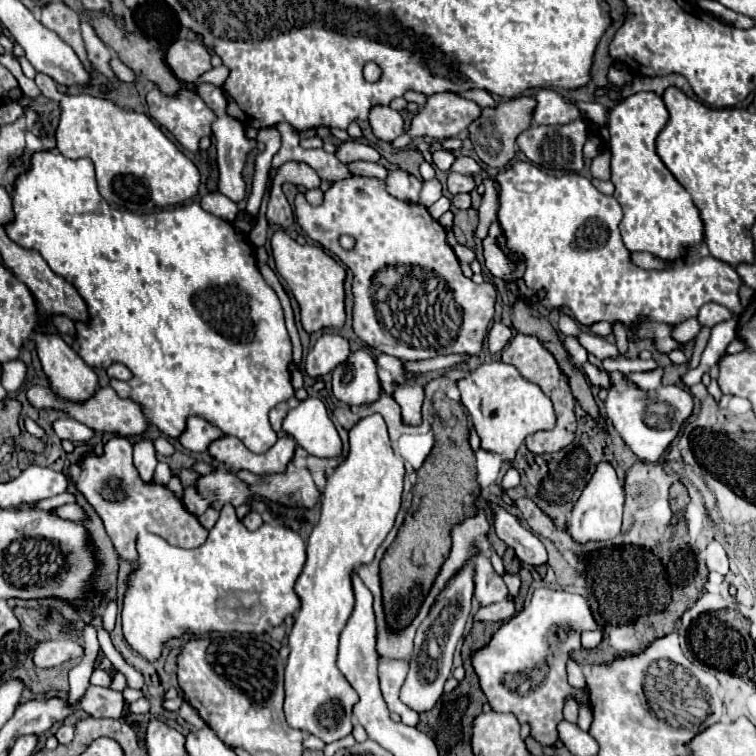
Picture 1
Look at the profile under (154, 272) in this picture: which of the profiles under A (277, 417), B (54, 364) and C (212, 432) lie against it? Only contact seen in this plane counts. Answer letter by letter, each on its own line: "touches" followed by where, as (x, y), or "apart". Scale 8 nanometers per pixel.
A: touches (269, 412)
B: touches (82, 359)
C: touches (205, 419)

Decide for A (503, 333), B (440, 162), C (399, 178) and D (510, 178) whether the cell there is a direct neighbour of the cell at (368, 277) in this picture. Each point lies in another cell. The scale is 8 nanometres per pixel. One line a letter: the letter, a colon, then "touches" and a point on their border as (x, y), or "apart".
A: touches (488, 330)
B: apart
C: touches (395, 196)
D: apart

